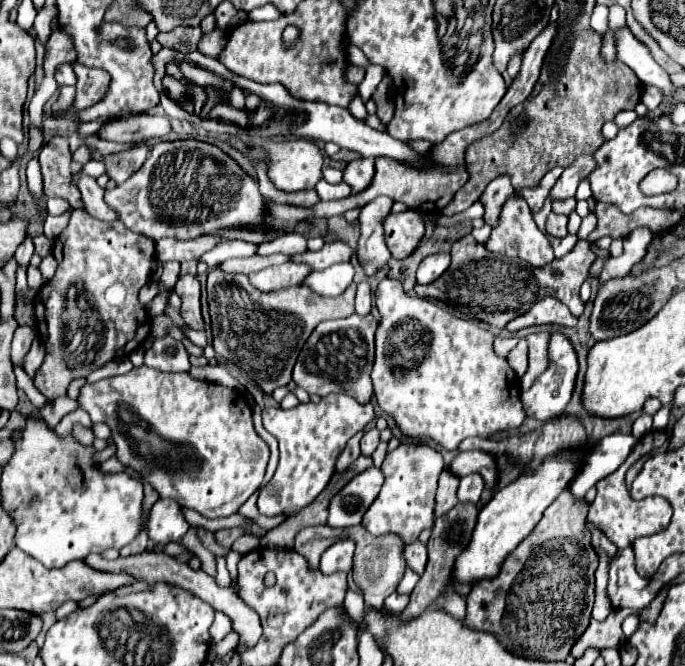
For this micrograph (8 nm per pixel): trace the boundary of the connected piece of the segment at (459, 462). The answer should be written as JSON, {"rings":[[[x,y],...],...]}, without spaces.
{"rings":[[[465,451],[457,453],[449,465],[449,473],[455,477],[463,477],[469,473],[479,473],[485,481],[485,487],[493,489],[497,483],[497,469],[495,469],[495,459],[489,457],[489,453],[483,451]]]}

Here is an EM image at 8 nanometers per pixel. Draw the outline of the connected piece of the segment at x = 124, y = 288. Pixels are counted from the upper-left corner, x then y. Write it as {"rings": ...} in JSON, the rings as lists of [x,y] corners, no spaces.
{"rings":[[[75,209],[67,229],[55,239],[53,255],[59,263],[57,273],[47,285],[39,289],[35,299],[37,329],[47,349],[45,361],[35,373],[35,385],[47,399],[65,395],[71,379],[87,377],[91,369],[97,369],[115,357],[125,357],[127,353],[135,351],[151,333],[151,319],[147,315],[147,309],[137,301],[137,293],[151,279],[155,241],[151,237],[125,229],[121,221],[99,221],[85,209]]]}

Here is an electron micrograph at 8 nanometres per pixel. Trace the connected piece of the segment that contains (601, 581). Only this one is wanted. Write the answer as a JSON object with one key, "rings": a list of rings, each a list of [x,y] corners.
{"rings":[[[593,547],[599,553],[599,564],[597,567],[597,599],[593,607],[593,619],[605,621],[609,613],[613,611],[611,599],[607,595],[607,569],[609,569],[609,559],[601,547]]]}

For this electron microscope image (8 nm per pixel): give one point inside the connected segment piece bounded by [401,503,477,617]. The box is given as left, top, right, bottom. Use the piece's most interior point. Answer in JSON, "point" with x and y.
{"point":[451,533]}

